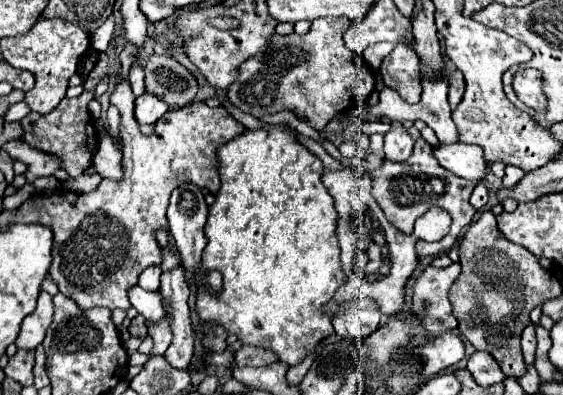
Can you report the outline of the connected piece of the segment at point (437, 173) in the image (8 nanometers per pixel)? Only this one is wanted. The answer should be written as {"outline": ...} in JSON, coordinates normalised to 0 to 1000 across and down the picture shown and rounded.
{"outline":[[[750,349],[739,354],[732,400],[725,400],[725,410],[689,410],[689,405],[682,405],[682,420],[675,420],[668,430],[654,430],[650,441],[661,451],[661,496],[668,501],[682,547],[689,552],[689,562],[696,562],[696,572],[703,572],[718,592],[732,592],[735,557],[742,547],[750,547],[760,527],[767,527],[767,516],[789,527],[803,547],[803,577],[799,577],[796,597],[789,603],[789,613],[771,613],[771,618],[739,613],[739,648],[742,653],[796,638],[803,628],[803,618],[810,613],[817,582],[828,567],[835,567],[842,542],[845,542],[845,532],[831,511],[831,501],[842,481],[842,466],[806,446],[796,430],[789,430],[774,410],[771,390],[764,390],[764,370]]]}

